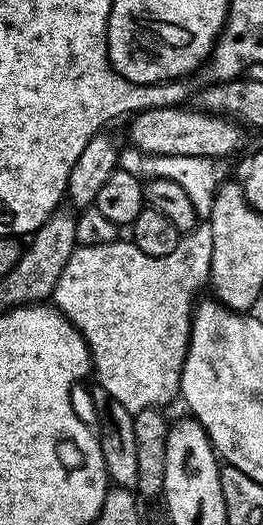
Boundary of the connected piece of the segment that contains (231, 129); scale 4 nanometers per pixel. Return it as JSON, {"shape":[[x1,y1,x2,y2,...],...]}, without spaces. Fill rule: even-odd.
{"shape":[[188,106,180,107,160,107,154,111,138,111,132,116,133,124,129,127,129,139,142,152,142,156,166,155,167,157,203,157,220,161,228,155,233,155,241,147,246,132,242,124,223,115,213,115,209,111,194,109,188,111]]}

